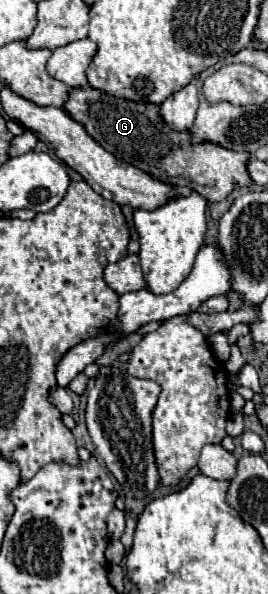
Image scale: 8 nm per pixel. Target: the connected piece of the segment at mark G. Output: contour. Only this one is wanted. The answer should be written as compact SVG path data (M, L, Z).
M74 87L64 101L64 111L108 153L166 185L198 191L208 201L222 201L234 187L246 187L252 183L246 171L246 161L250 159L246 151L230 151L208 141L194 143L190 131L178 133L164 123L160 105L156 103L134 103L94 87Z

